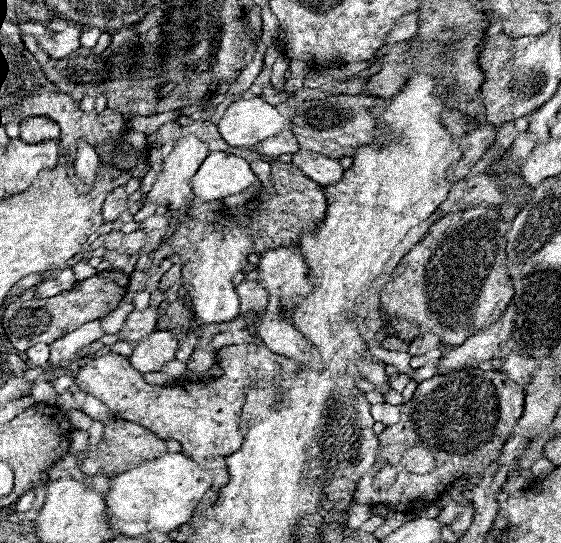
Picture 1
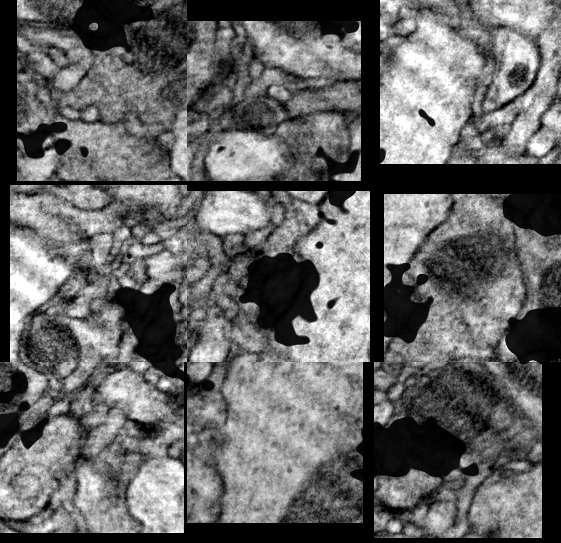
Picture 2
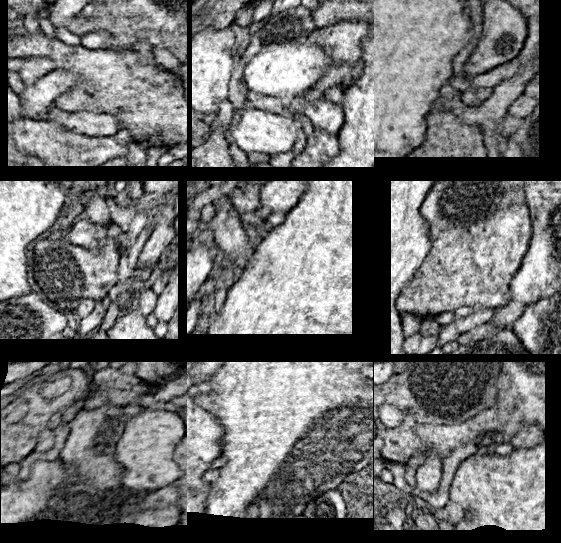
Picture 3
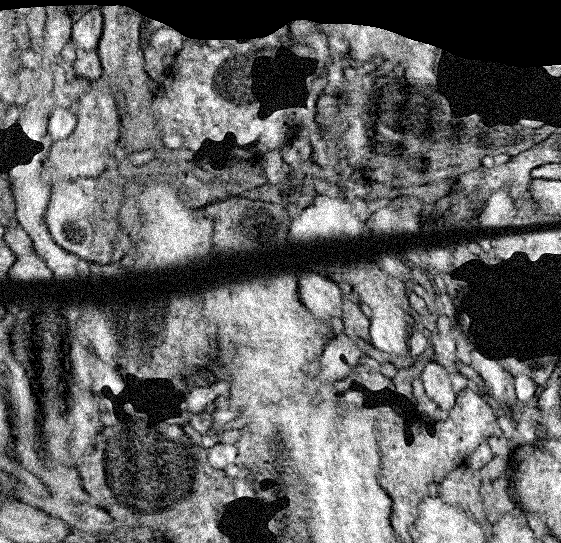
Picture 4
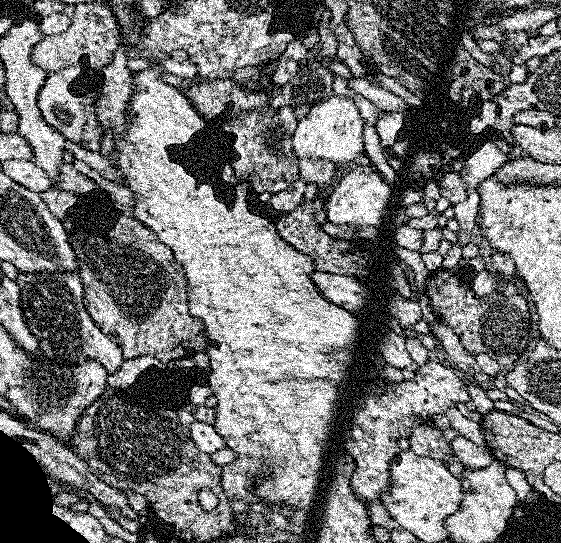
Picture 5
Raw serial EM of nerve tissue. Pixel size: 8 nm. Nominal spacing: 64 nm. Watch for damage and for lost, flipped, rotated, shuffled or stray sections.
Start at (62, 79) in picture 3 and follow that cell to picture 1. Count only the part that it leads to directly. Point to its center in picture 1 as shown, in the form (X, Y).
(1, 174)

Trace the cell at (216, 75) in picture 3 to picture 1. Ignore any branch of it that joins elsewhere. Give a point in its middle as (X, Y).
(171, 186)

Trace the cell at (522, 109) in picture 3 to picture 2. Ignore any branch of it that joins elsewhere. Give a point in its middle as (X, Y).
(544, 141)

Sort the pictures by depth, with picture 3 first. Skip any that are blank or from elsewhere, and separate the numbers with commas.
3, 2, 5, 4, 1

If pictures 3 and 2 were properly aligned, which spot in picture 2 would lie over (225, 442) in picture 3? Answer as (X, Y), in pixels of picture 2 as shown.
(223, 503)

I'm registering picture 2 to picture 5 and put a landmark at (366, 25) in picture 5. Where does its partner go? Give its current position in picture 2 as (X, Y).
(197, 65)

